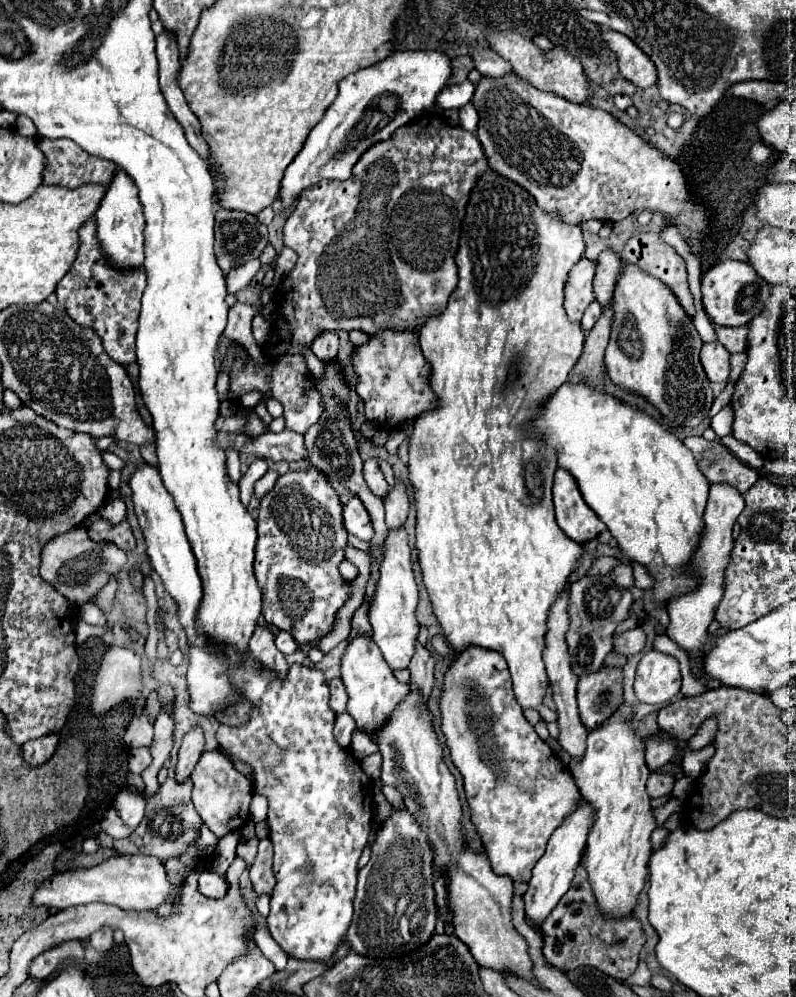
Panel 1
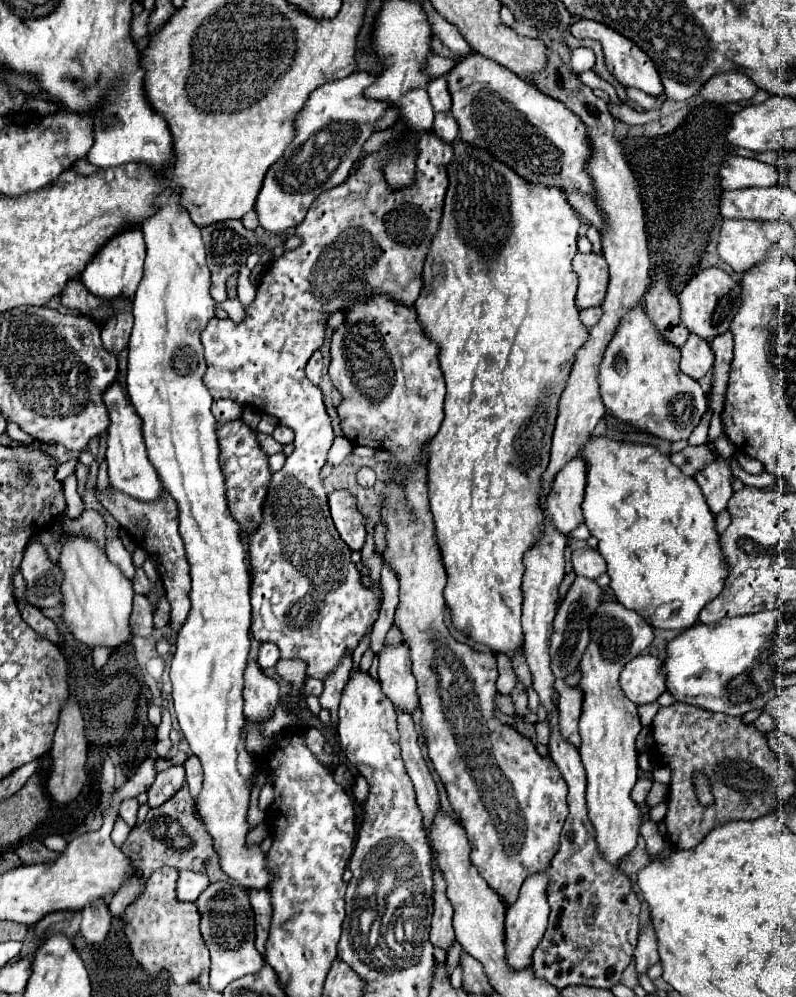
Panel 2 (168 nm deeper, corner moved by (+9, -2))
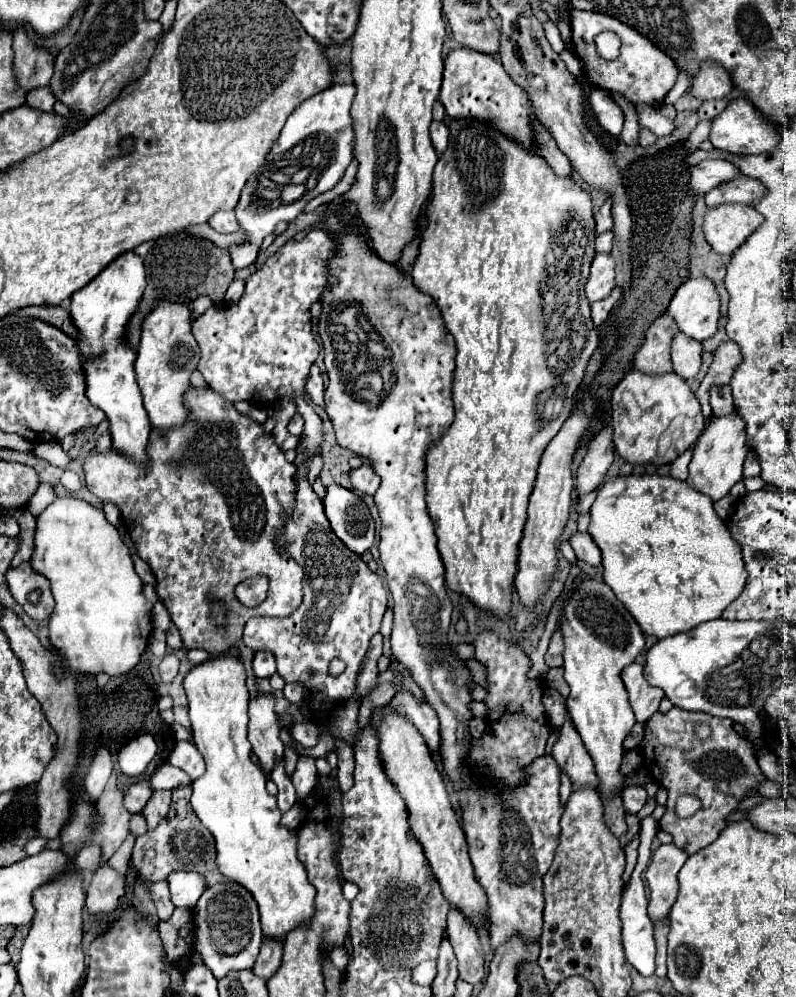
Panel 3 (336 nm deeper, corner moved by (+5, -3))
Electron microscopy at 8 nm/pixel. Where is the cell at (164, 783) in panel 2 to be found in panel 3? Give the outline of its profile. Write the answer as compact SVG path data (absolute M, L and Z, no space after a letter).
M155 791L151 795L151 799L147 801L145 809L141 811L141 815L147 821L147 829L155 829L157 823L167 815L167 809L171 805L171 791Z

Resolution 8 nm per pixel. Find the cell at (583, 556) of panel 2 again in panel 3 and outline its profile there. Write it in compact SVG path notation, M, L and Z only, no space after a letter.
M577 531L575 535L571 535L569 543L571 543L577 559L581 559L581 561L585 561L593 567L601 565L601 549L595 545L595 541L591 539L589 533L579 533Z

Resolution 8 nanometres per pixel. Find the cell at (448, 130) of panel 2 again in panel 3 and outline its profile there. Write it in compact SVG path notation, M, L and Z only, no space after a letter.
M433 121L431 123L431 143L435 147L435 151L441 155L447 147L447 139L449 139L449 133L447 133L447 125L443 121Z

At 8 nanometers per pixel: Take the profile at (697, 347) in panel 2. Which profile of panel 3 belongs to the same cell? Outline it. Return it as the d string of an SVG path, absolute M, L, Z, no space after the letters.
M677 333L671 341L671 363L673 371L683 379L695 377L701 367L701 343Z

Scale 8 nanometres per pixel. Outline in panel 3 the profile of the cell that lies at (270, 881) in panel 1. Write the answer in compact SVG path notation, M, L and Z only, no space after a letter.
M263 941L261 953L259 953L251 971L257 977L269 979L277 971L277 967L281 965L281 955L283 955L283 945L281 943L277 945L277 941Z

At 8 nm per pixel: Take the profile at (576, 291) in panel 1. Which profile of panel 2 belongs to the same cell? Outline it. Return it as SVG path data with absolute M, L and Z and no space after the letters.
M593 252L575 254L573 272L579 278L579 288L577 288L577 296L575 296L577 310L599 306L605 296L607 282L609 282L605 258L601 254L593 254Z

